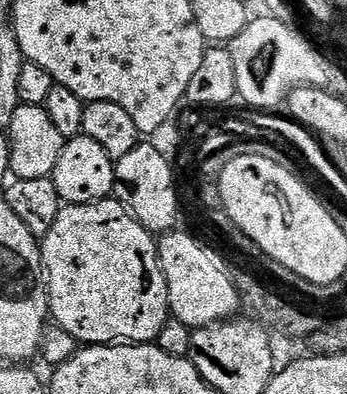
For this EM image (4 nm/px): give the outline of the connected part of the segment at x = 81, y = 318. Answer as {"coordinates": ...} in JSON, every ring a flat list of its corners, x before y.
{"coordinates":[[108,198,92,204,64,206,49,234,41,237,41,251,50,319,69,330,80,345,158,341,161,326,169,319,167,283,159,265,159,246,156,237,132,218,124,204]]}

